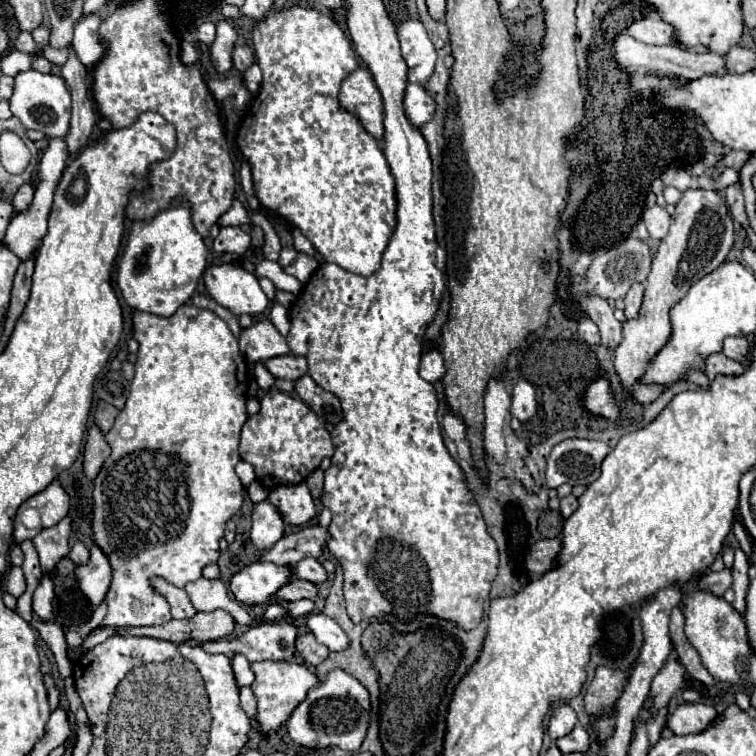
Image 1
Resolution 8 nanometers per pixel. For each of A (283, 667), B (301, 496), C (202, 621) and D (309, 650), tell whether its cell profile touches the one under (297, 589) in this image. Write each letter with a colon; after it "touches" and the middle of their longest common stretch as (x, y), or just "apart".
A: apart
B: apart
C: apart
D: apart

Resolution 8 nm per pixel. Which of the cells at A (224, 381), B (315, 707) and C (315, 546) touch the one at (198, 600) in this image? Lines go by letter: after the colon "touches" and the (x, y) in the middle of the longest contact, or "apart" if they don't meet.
A: touches (192, 580)
B: apart
C: apart

